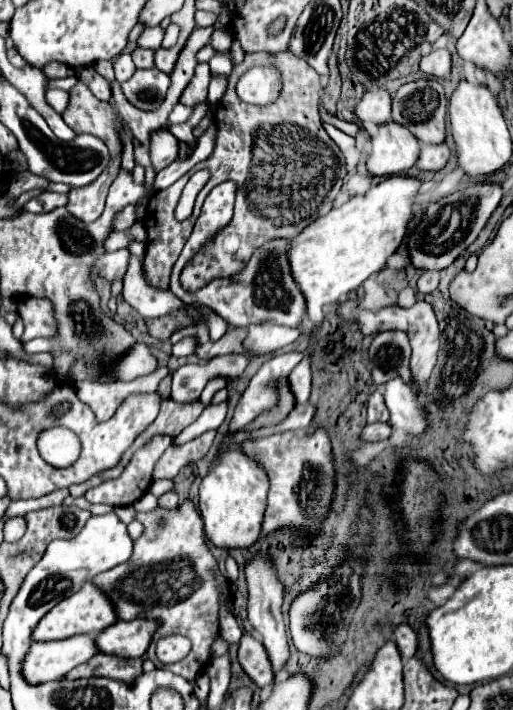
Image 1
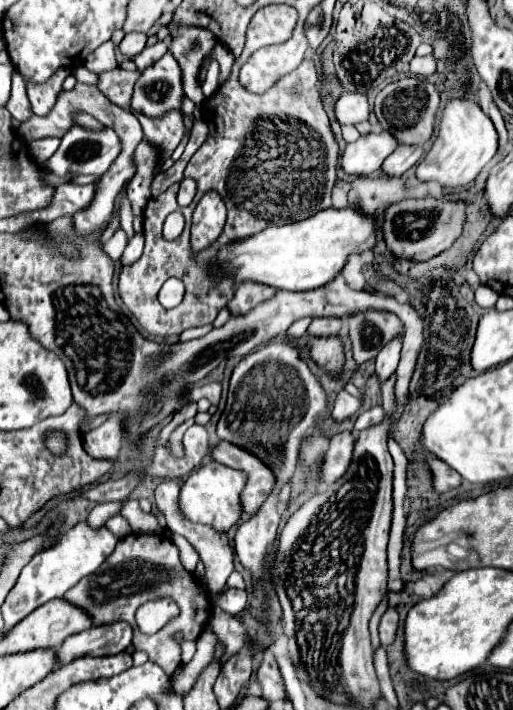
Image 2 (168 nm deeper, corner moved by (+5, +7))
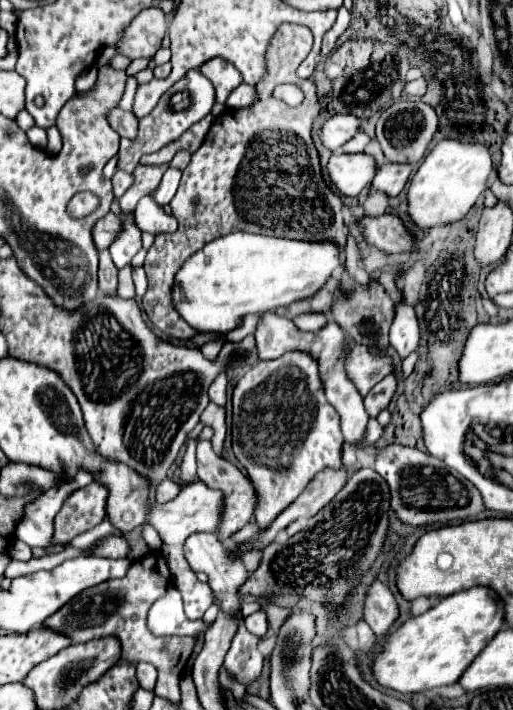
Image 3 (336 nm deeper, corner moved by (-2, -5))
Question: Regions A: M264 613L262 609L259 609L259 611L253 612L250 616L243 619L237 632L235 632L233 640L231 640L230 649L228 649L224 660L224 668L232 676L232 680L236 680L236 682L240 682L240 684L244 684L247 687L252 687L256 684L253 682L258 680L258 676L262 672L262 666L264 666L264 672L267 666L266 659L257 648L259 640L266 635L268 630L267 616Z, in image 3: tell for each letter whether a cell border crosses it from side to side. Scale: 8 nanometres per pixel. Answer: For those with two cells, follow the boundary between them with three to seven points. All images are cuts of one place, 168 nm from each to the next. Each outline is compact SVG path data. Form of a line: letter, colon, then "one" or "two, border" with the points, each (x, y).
A: two, border (241, 622), (251, 633), (261, 638)

